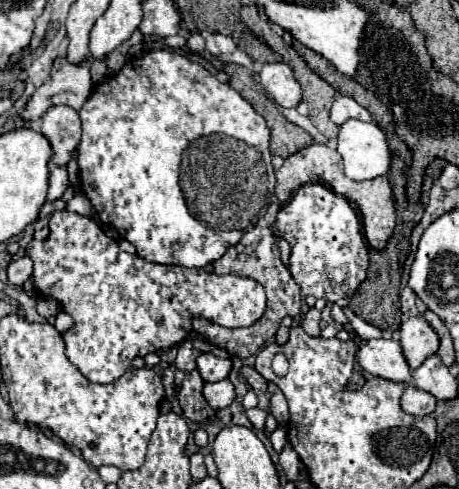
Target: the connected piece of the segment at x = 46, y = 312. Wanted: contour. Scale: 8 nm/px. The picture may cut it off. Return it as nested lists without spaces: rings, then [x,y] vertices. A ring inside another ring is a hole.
[[[46,296],[38,298],[38,314],[40,314],[40,316],[52,318],[52,316],[56,316],[58,312],[60,312],[60,302],[58,302],[58,300],[46,298]]]

